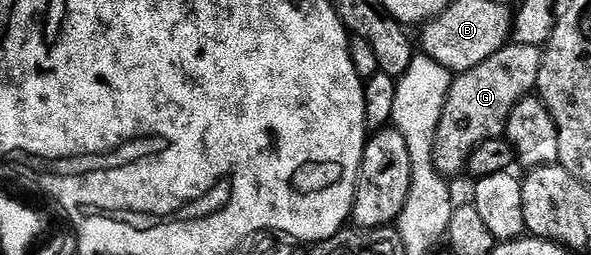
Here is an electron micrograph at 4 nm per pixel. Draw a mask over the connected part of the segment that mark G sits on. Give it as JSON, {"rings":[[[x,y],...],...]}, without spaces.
{"rings":[[[510,43],[491,55],[491,59],[479,63],[479,67],[454,76],[433,147],[433,163],[442,177],[454,179],[464,174],[473,149],[502,136],[513,108],[536,90],[541,54],[536,45]]]}

